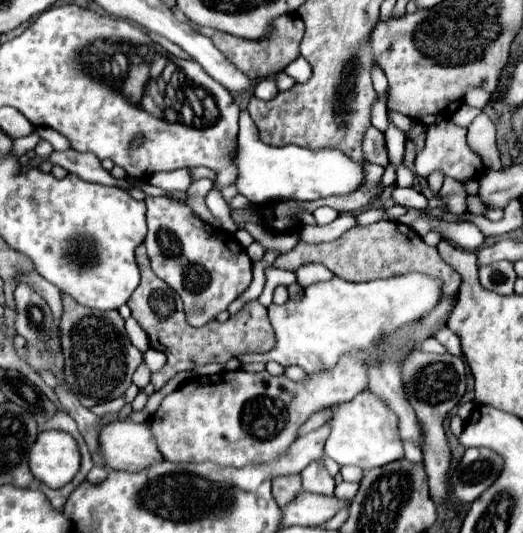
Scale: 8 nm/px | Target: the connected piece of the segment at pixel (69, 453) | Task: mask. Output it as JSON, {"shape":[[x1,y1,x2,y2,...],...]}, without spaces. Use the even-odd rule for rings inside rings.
{"shape":[[44,431,30,449,30,469,36,481,58,489,74,479,80,469,76,439,66,431]]}

